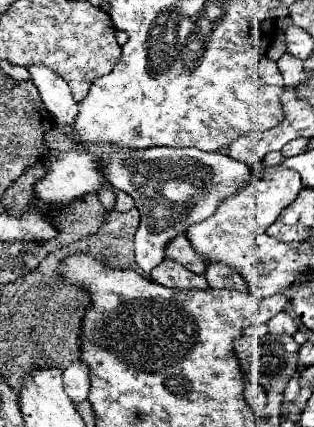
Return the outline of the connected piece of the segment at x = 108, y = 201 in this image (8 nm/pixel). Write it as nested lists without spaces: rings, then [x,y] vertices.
[[[104,183],[104,187],[102,187],[102,191],[98,193],[98,197],[100,197],[104,209],[114,209],[114,189],[112,189],[110,183]]]

